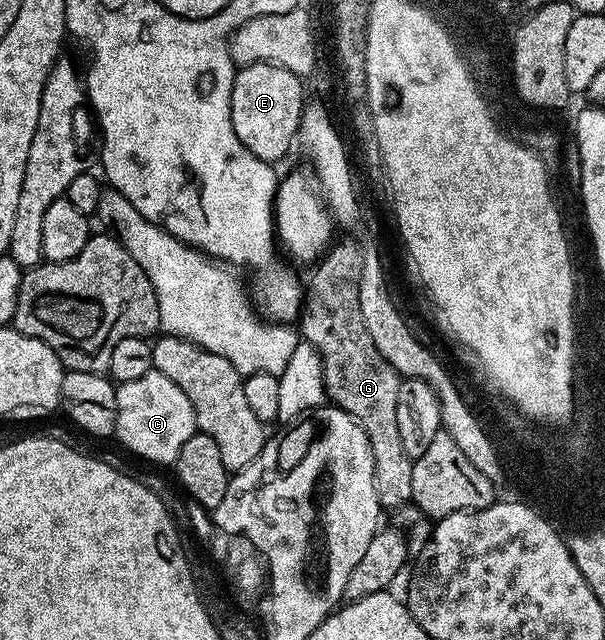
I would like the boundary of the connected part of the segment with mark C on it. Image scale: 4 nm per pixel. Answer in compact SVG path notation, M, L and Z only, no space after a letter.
M153 370L144 374L144 378L117 385L116 410L117 439L122 439L128 451L154 464L173 465L184 442L198 431L196 414L192 410L192 402L188 402L188 394L184 394L172 378L164 378L164 374Z

